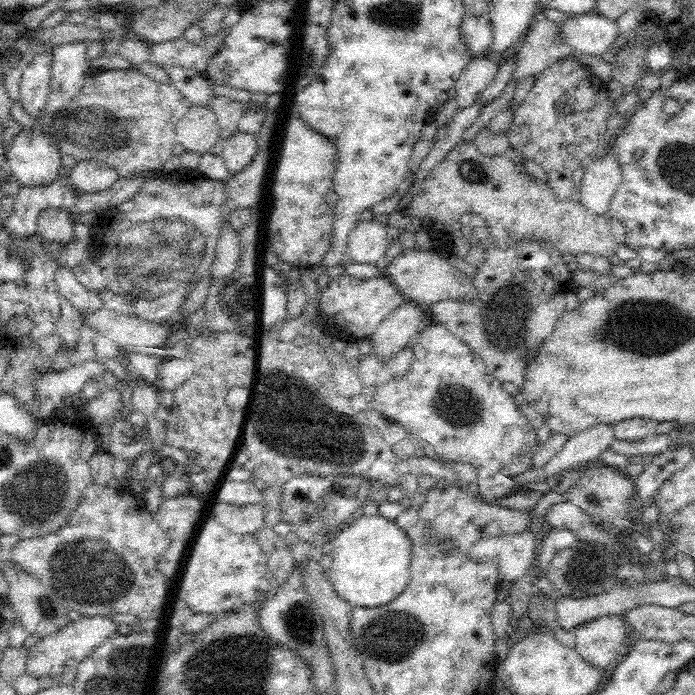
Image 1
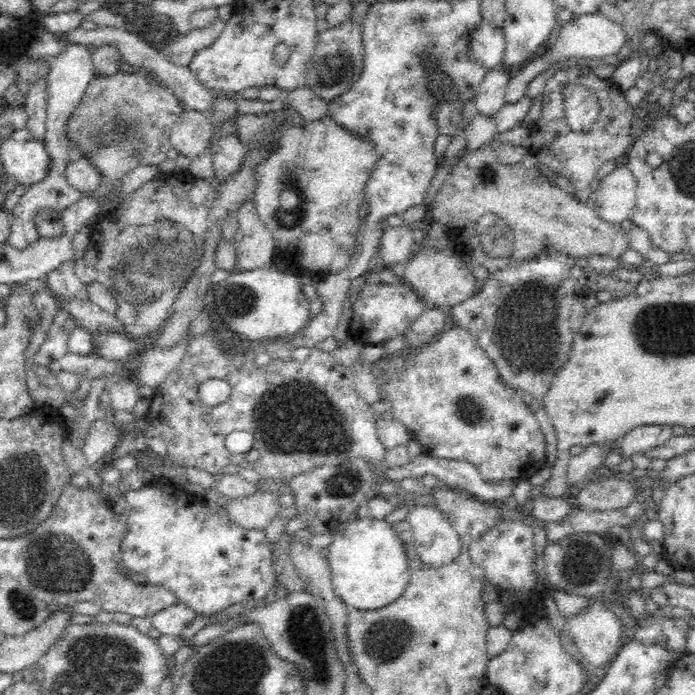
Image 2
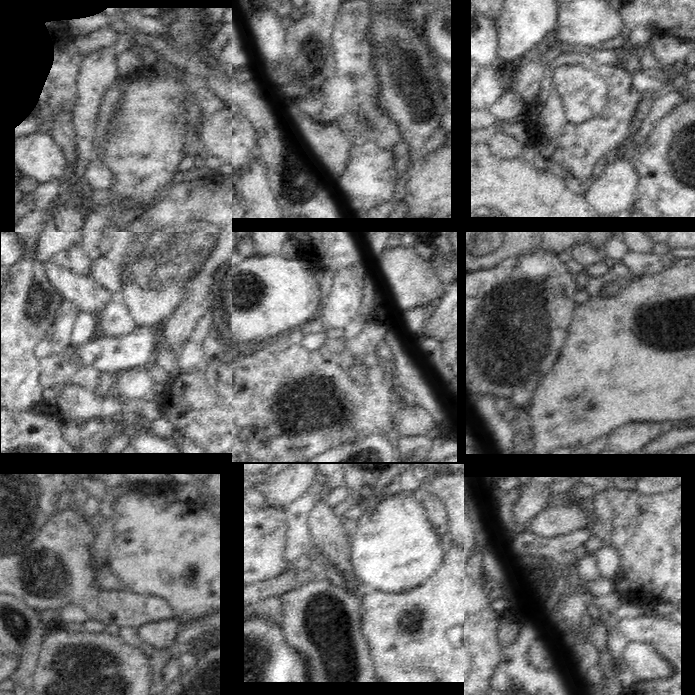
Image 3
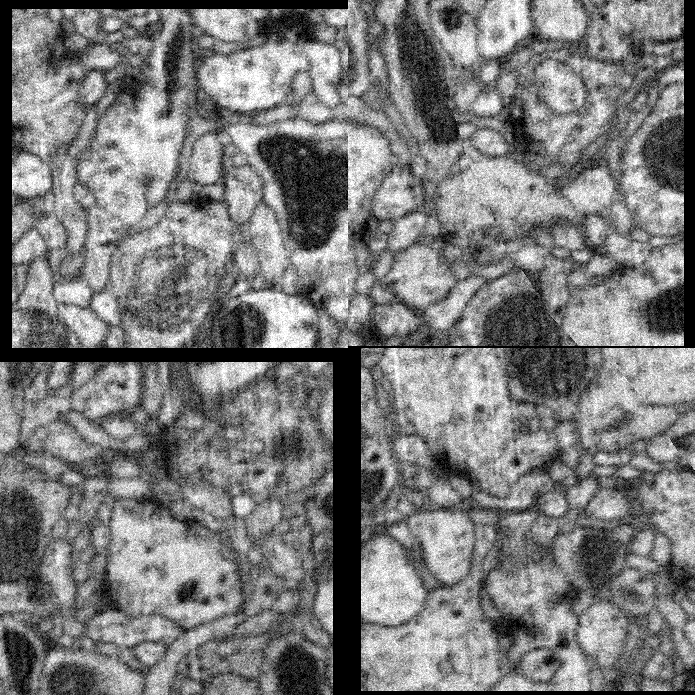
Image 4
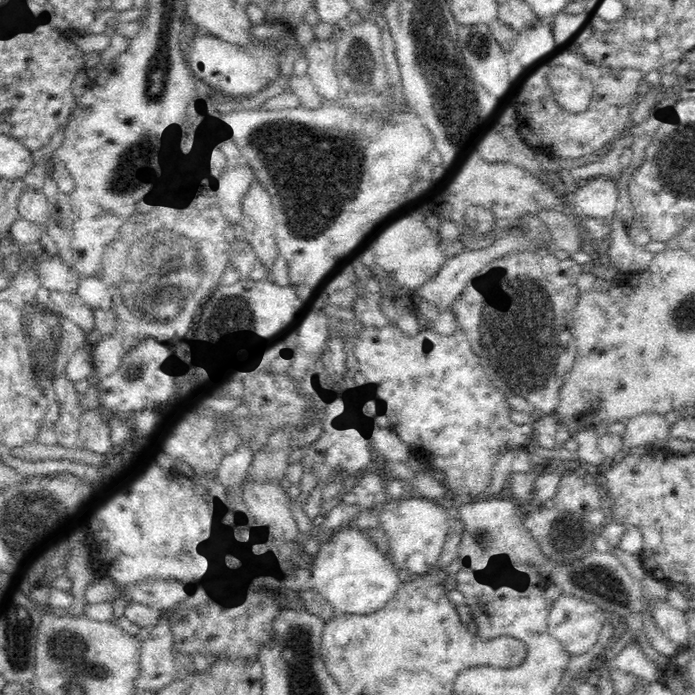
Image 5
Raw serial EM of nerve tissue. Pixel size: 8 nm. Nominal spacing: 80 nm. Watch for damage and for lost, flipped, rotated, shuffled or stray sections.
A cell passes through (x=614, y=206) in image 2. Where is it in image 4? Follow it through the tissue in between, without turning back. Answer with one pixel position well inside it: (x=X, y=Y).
(x=592, y=190)

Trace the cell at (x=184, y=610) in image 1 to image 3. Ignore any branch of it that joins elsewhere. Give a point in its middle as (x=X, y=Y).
(x=163, y=634)

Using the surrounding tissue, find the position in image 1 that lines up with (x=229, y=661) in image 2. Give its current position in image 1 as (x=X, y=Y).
(x=220, y=661)

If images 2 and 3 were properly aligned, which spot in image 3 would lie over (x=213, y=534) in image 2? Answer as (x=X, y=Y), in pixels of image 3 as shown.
(x=207, y=541)

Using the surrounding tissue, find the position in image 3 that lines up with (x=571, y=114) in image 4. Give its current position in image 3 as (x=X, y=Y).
(x=592, y=117)

